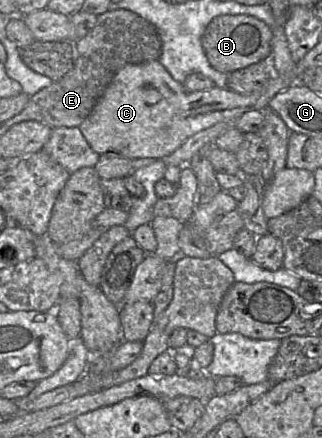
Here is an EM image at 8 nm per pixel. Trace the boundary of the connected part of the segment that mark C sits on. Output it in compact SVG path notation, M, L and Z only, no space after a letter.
M159 60L128 64L116 73L78 128L90 147L100 155L113 152L131 160L162 159L202 130L220 122L236 120L245 112L268 107L276 94L291 85L289 77L277 76L262 90L250 94L240 94L216 85L207 90L188 92Z

